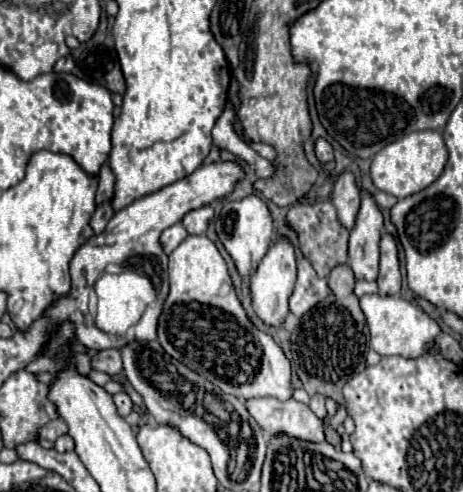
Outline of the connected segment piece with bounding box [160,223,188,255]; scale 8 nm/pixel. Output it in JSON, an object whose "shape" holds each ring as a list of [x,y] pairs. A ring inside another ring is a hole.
{"shape":[[[176,223],[176,225],[168,227],[168,229],[162,233],[162,237],[160,237],[162,249],[170,255],[186,237],[188,237],[188,231],[184,229],[184,225],[182,225],[182,223]]]}

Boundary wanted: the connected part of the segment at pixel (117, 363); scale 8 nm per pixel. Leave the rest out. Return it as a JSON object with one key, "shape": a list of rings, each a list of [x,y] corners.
{"shape":[[[104,349],[104,351],[100,351],[96,357],[92,357],[92,367],[96,371],[108,373],[110,377],[118,377],[124,371],[124,365],[122,365],[118,349]]]}

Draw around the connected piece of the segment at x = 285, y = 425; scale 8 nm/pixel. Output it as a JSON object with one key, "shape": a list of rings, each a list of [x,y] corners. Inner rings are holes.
{"shape":[[[264,397],[246,401],[244,405],[270,437],[276,437],[276,433],[284,433],[300,441],[324,441],[322,421],[308,409],[308,405],[298,403],[296,399],[278,401],[272,397]]]}

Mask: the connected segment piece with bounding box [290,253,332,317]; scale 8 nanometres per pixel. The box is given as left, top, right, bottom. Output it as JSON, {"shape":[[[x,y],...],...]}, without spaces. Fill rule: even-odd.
{"shape":[[[300,253],[298,255],[298,281],[290,295],[290,311],[296,317],[302,317],[312,307],[316,307],[322,299],[326,299],[330,293],[332,291],[326,279],[318,277],[316,271],[312,269],[312,263]]]}

